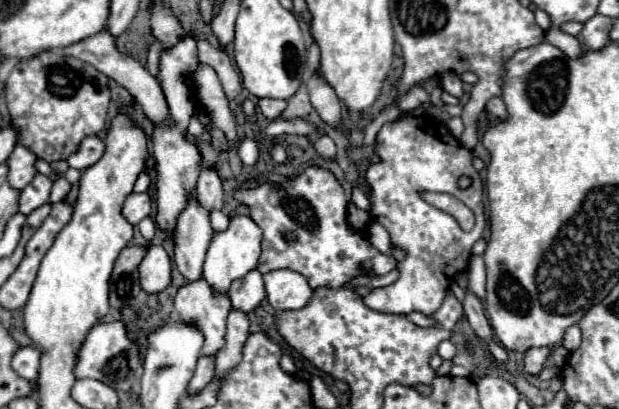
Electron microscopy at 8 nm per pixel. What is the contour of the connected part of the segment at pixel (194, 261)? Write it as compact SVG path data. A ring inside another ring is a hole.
M193 196L189 200L187 210L183 210L183 214L179 216L179 222L177 222L177 244L175 244L175 258L173 258L177 270L189 282L195 282L195 280L201 278L201 274L203 274L203 260L205 260L207 246L211 244L211 238L213 238L213 228L209 224L209 214L207 214L207 210L203 210L199 206L199 202L195 202L195 196Z

